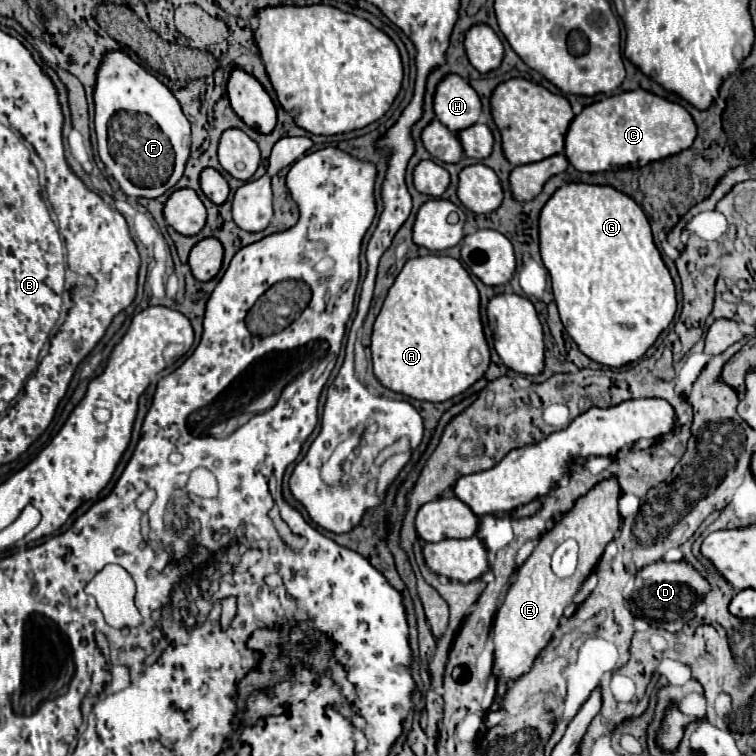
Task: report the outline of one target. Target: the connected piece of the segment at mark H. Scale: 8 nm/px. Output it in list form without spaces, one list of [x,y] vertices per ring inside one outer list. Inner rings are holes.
[[[449,74],[437,86],[435,114],[449,130],[461,132],[479,120],[481,100],[467,80],[457,74]]]

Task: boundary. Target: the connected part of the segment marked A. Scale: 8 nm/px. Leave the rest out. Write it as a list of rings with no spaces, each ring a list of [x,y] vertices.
[[[437,254],[407,260],[373,326],[371,354],[377,380],[397,394],[425,402],[445,402],[471,388],[491,362],[479,304],[477,286],[459,260]]]

